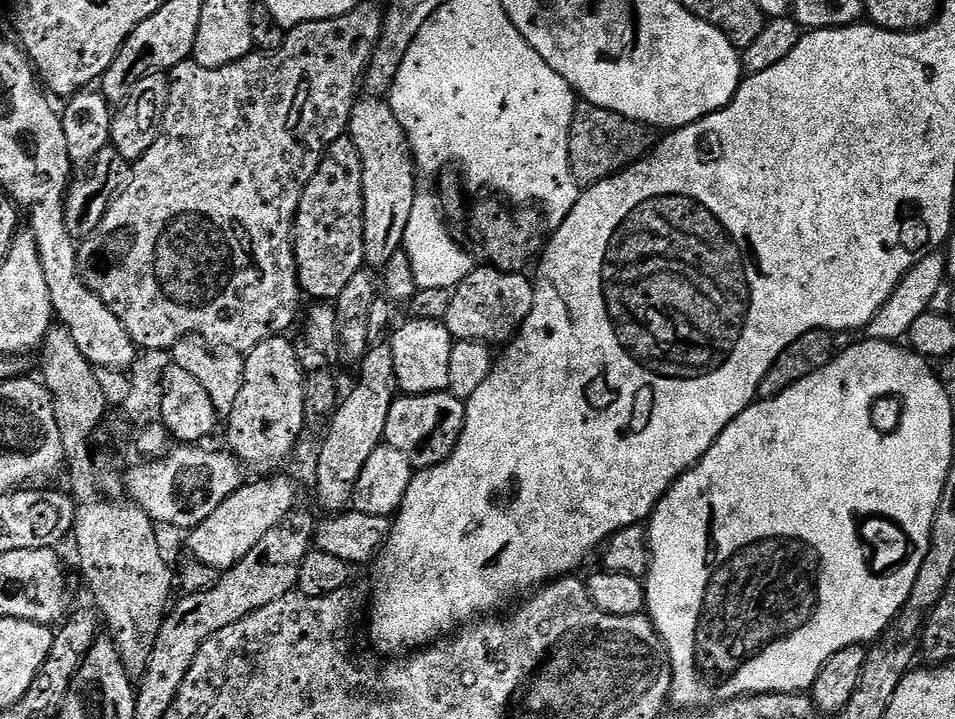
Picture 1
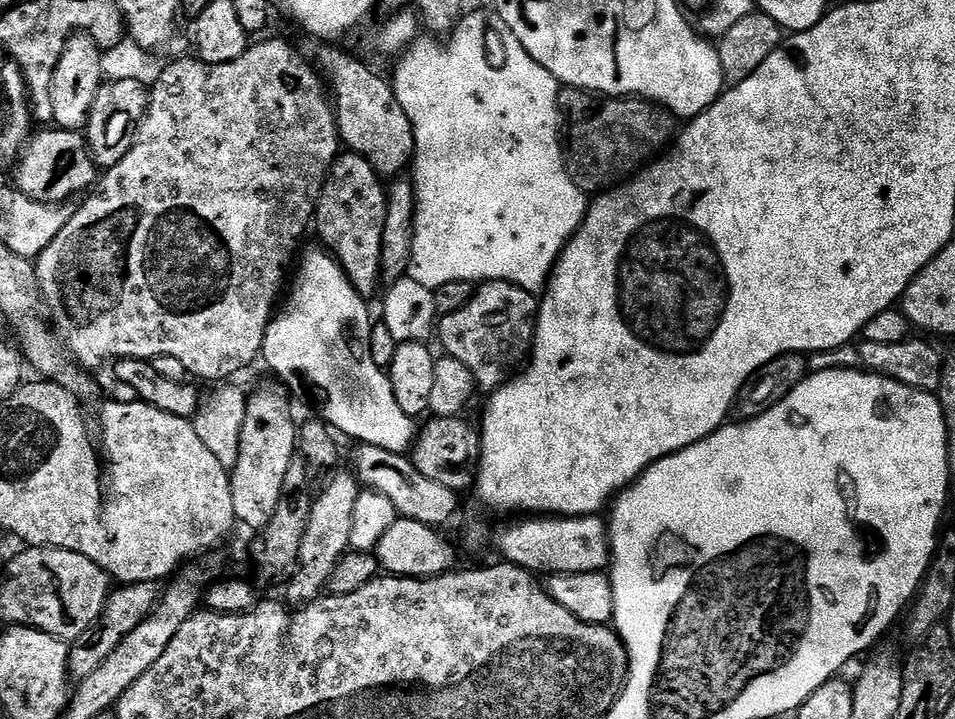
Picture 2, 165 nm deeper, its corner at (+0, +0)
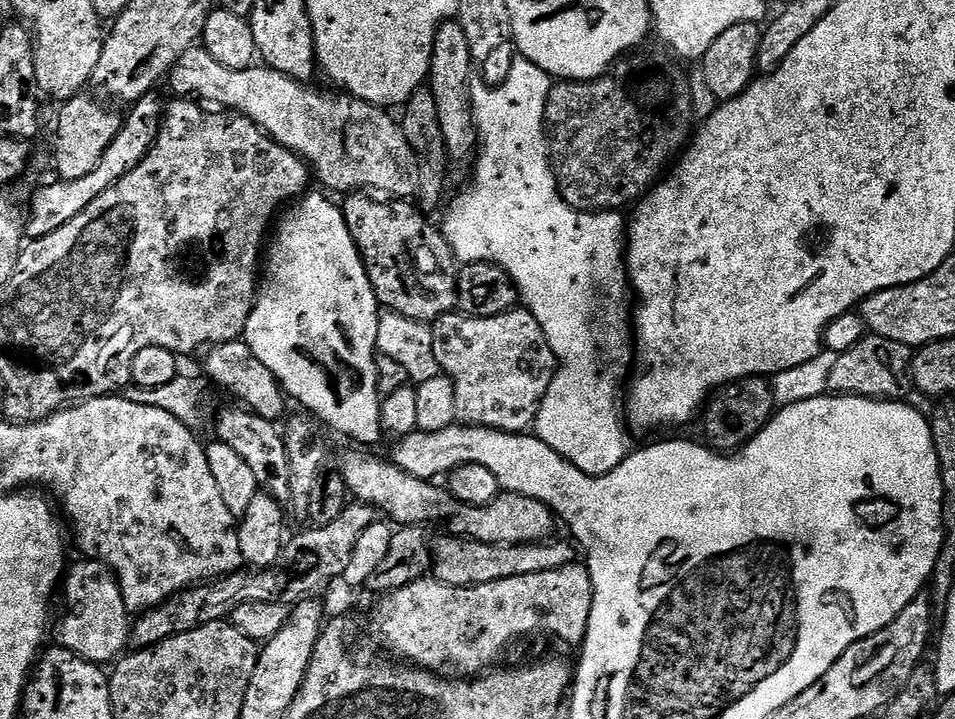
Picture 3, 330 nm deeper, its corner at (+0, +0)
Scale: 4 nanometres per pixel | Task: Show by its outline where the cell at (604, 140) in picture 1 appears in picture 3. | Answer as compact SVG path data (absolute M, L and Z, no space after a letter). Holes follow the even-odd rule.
M645 47L643 50L636 50L631 54L621 56L597 80L566 80L553 83L550 94L546 98L544 130L548 137L548 155L552 157L552 172L556 175L556 185L560 191L560 196L571 208L577 208L580 212L591 212L593 214L598 212L615 212L627 209L627 204L632 206L643 200L652 191L657 181L665 175L669 165L685 151L686 145L693 135L694 117L692 115L692 105L694 103L694 95L692 96L692 88L688 85L687 74L675 64L677 61L667 51L664 51L665 53L655 52L654 49L647 48Z

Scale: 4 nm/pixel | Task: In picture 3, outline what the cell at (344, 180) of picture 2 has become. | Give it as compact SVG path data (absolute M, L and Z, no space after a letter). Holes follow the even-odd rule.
M361 190L343 197L342 211L381 306L389 312L425 322L447 316L457 307L456 255L443 231L437 225L435 228L415 203L404 198L389 202Z

